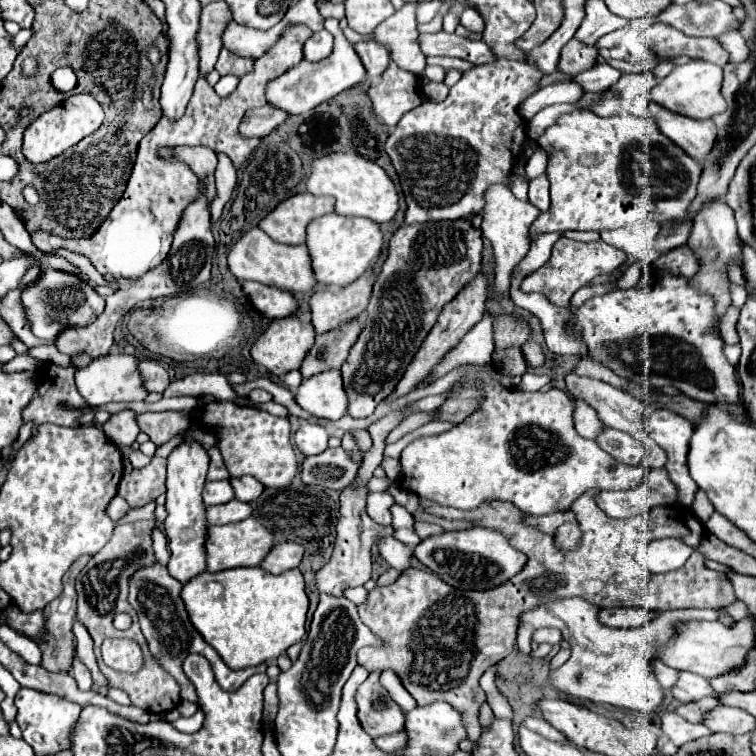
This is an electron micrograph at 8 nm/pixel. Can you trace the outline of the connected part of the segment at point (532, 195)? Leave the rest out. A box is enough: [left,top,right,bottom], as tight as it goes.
[529,174,549,212]

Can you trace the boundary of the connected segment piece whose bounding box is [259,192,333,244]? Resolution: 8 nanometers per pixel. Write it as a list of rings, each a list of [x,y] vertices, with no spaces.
[[[309,192],[293,194],[277,204],[261,222],[261,230],[269,238],[283,244],[303,244],[309,220],[333,212],[331,196],[313,196]]]

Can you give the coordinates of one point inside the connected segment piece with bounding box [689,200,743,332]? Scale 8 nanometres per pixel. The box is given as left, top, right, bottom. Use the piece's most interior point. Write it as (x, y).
(714, 239)

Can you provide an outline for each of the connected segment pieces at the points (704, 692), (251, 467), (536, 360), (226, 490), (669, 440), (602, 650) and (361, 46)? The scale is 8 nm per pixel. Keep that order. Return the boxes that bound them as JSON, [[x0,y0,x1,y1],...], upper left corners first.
[[671,672,715,702],[197,402,297,488],[523,342,545,368],[203,480,233,506],[647,408,697,508],[517,598,717,714],[353,40,389,80]]

